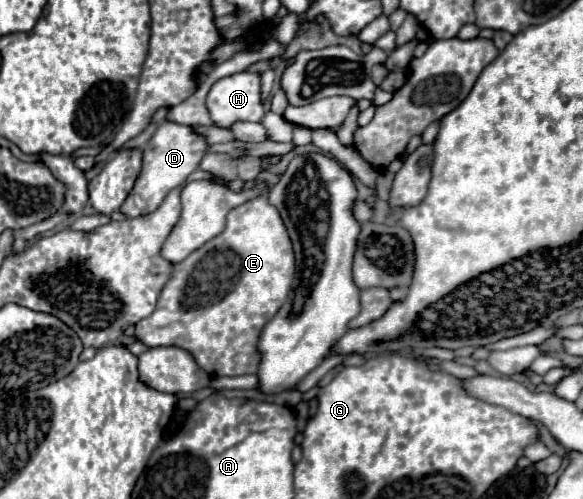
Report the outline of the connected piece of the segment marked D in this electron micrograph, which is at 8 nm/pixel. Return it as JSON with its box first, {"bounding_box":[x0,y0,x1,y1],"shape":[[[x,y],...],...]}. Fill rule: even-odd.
{"bounding_box":[119,121,207,217],"shape":[[[163,121],[155,135],[149,139],[147,143],[149,147],[143,151],[143,169],[129,193],[129,197],[125,199],[125,203],[119,207],[119,211],[127,217],[141,217],[141,215],[149,215],[153,213],[165,199],[165,195],[183,185],[185,179],[197,169],[203,153],[207,151],[207,143],[203,141],[203,137],[195,135],[191,131],[191,127],[185,125],[177,125],[177,123],[169,123]]]}

